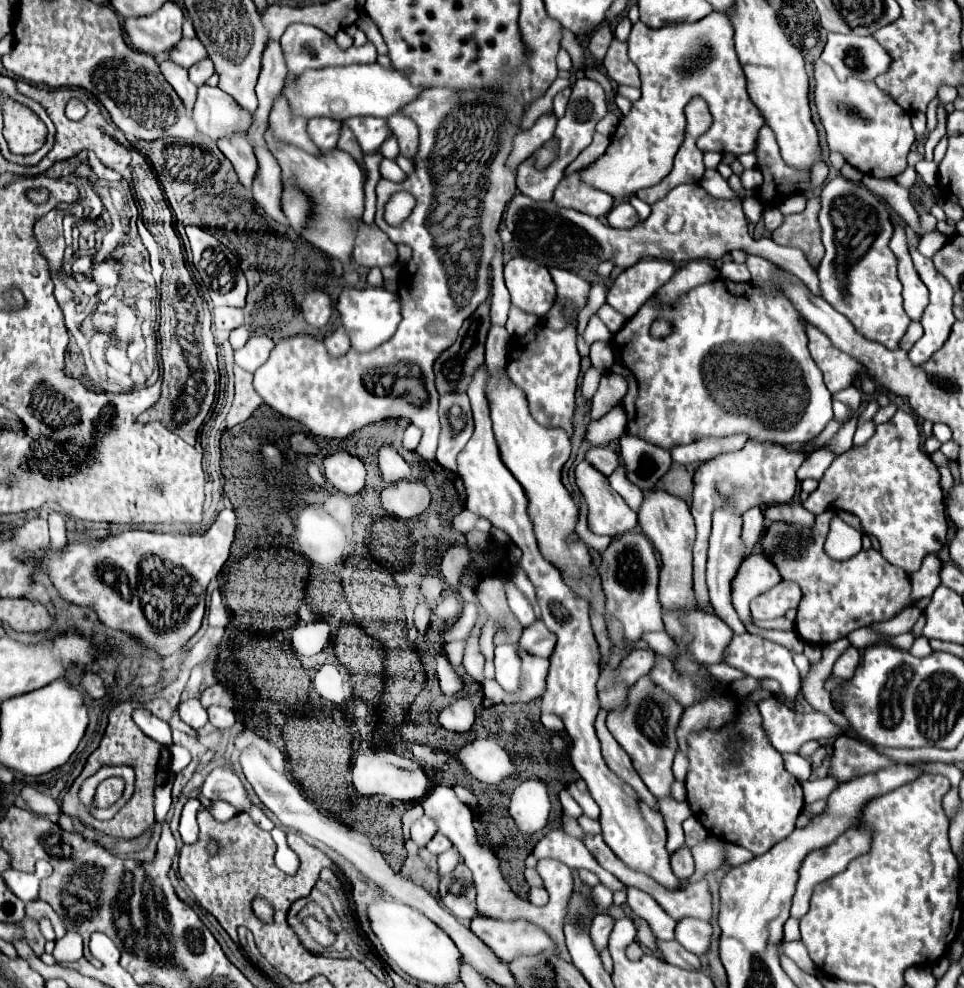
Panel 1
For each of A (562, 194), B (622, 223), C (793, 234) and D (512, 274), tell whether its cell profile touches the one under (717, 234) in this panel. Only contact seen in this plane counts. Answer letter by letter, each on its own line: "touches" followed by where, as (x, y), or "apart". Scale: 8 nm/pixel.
A: touches (574, 209)
B: touches (623, 229)
C: touches (794, 247)
D: touches (532, 258)

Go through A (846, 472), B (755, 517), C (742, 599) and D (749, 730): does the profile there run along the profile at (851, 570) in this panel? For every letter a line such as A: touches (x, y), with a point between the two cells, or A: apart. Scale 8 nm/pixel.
A: touches (892, 564)
B: touches (763, 532)
C: touches (772, 564)
D: apart

